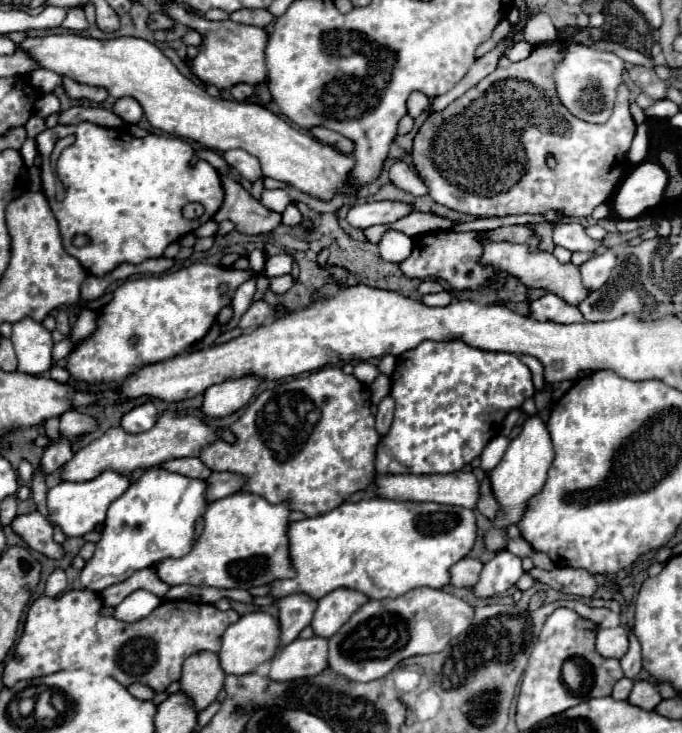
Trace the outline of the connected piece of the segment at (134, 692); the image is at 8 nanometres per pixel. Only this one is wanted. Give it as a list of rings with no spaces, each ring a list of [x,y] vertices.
[[[131,684],[127,690],[131,696],[135,696],[139,700],[153,700],[153,696],[155,696],[155,692],[151,692],[151,688],[147,688],[143,684]]]

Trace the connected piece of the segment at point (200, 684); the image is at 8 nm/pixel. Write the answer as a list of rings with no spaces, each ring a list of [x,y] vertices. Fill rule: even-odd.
[[[197,652],[189,656],[181,670],[181,692],[191,698],[197,712],[203,712],[215,702],[217,692],[223,686],[223,670],[219,666],[219,656],[213,652]]]

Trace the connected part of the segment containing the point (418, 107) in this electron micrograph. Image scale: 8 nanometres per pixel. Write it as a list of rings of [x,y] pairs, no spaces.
[[[413,92],[407,100],[407,108],[409,108],[409,116],[417,118],[421,112],[425,112],[431,106],[431,100],[423,94],[423,92]]]

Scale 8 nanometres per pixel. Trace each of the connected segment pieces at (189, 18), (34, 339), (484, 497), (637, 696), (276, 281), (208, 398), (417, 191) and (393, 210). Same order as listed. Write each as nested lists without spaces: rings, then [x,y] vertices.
[[[169,4],[165,8],[165,12],[175,20],[175,22],[183,22],[185,26],[197,30],[201,36],[211,34],[211,38],[203,36],[203,48],[199,48],[199,54],[191,60],[185,60],[185,64],[189,66],[189,70],[205,84],[213,84],[219,90],[231,88],[239,82],[247,82],[247,84],[259,84],[265,80],[265,58],[263,58],[263,50],[265,50],[265,42],[267,42],[267,34],[263,28],[257,26],[245,26],[245,24],[235,24],[233,20],[211,21],[203,16],[197,16],[195,12],[189,12],[187,8],[179,6],[179,4]]]
[[[23,318],[21,322],[15,322],[11,342],[19,360],[17,366],[19,372],[43,374],[53,366],[51,332],[45,330],[39,322],[31,318]]]
[[[487,478],[481,482],[481,490],[479,492],[481,492],[481,498],[477,502],[477,510],[483,516],[487,516],[489,520],[493,520],[495,518],[495,512],[497,512],[497,502],[495,502],[495,498],[491,494],[491,484],[489,484]]]
[[[635,682],[627,702],[637,708],[643,708],[643,710],[653,710],[661,702],[661,696],[659,696],[657,686],[653,686],[649,682]]]
[[[283,274],[283,276],[273,276],[273,278],[269,278],[269,282],[271,282],[271,290],[275,292],[275,294],[283,294],[285,290],[289,290],[291,286],[293,286],[293,276],[291,274]]]
[[[243,376],[237,380],[225,380],[205,390],[201,412],[207,418],[225,418],[243,408],[255,394],[259,380],[255,376]]]
[[[395,162],[389,170],[389,178],[391,178],[391,184],[403,192],[409,192],[413,196],[425,196],[427,194],[427,186],[421,180],[421,176],[417,174],[417,170],[407,166],[405,162]]]
[[[383,200],[383,202],[365,202],[359,206],[353,206],[347,214],[347,222],[355,228],[369,228],[373,224],[389,224],[399,218],[405,218],[413,212],[413,206],[409,202],[395,202],[395,200]]]

